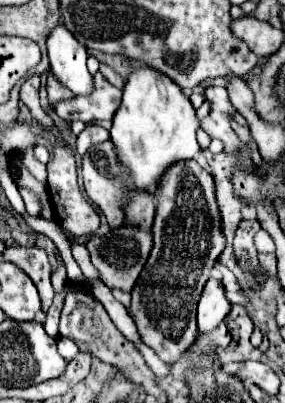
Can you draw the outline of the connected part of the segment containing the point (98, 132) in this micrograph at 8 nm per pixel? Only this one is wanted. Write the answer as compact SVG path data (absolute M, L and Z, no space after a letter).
M96 124L87 125L85 129L78 134L76 152L82 156L82 154L86 154L86 150L88 150L92 144L98 144L98 142L105 142L107 140L110 140L108 130Z

